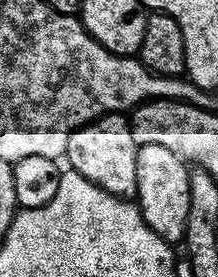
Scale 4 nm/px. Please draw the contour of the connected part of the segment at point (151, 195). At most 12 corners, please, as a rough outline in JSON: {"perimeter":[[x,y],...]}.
{"perimeter":[[168,146],[139,147],[136,203],[171,246],[186,238],[190,173]]}

